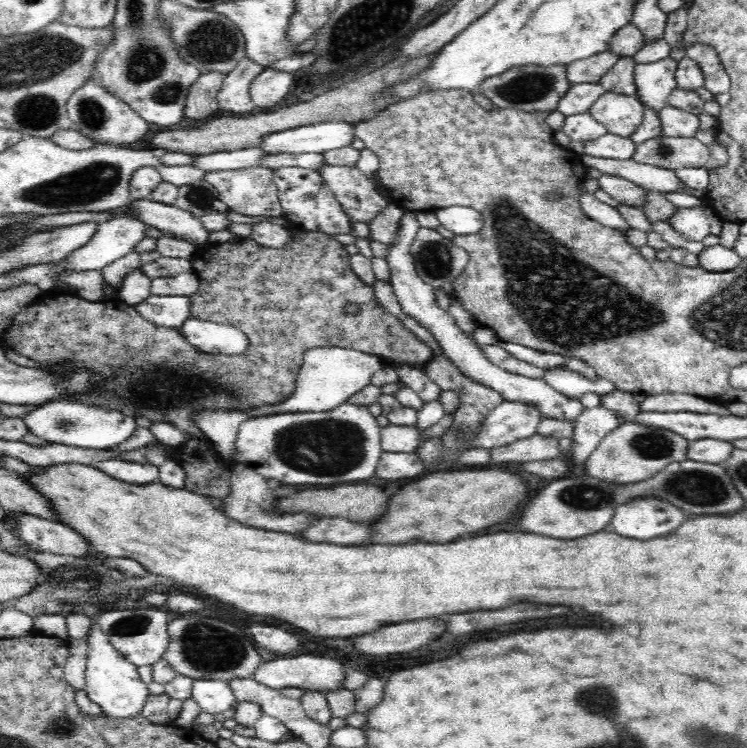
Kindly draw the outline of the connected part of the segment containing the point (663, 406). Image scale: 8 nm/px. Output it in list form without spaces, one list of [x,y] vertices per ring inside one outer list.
[[[686,393],[648,395],[644,401],[639,403],[639,412],[699,412],[720,416],[728,416],[731,413],[724,404]]]

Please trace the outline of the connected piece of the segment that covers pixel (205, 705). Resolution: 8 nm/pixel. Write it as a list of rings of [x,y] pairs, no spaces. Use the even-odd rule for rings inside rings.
[[[194,680],[192,699],[199,704],[201,712],[220,714],[238,702],[228,682],[222,680]]]

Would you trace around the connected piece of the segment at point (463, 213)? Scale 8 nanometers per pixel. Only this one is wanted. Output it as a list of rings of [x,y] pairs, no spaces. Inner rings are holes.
[[[448,206],[434,212],[440,224],[455,235],[476,234],[484,226],[482,214],[468,206]]]

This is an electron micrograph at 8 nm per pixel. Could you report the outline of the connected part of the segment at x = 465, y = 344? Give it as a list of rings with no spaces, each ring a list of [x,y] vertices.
[[[406,209],[400,222],[399,238],[392,247],[388,248],[388,254],[385,259],[388,269],[390,269],[390,283],[404,313],[417,320],[417,322],[425,326],[434,335],[435,340],[438,341],[439,348],[443,350],[443,354],[466,377],[499,392],[504,401],[535,404],[544,417],[557,418],[558,420],[576,420],[577,416],[585,409],[580,400],[564,396],[564,394],[548,385],[543,378],[528,378],[521,374],[514,374],[490,362],[490,359],[486,357],[486,353],[480,349],[478,342],[458,328],[456,321],[448,315],[447,310],[439,308],[436,295],[434,295],[434,289],[420,278],[415,269],[413,256],[411,255],[412,242],[416,239],[420,228],[421,226],[415,212]]]

